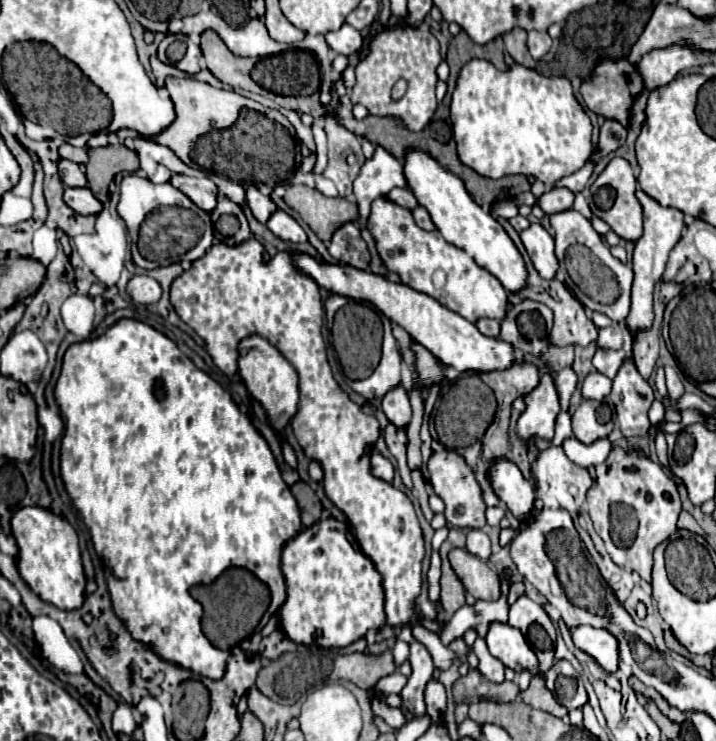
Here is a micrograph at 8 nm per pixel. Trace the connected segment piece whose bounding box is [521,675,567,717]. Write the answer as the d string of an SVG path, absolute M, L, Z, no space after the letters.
M535 675L529 683L529 687L525 691L521 691L521 701L525 701L527 705L531 705L535 709L547 711L555 717L567 717L567 707L563 707L555 701L553 693L545 687L545 679L539 675Z

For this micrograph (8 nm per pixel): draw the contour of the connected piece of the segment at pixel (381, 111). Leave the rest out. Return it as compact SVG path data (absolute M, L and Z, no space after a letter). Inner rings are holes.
M407 25L385 27L369 41L367 67L371 71L365 71L365 59L359 61L359 65L355 67L357 85L353 87L351 103L361 103L363 107L367 107L369 115L395 117L409 131L421 131L429 125L437 109L435 87L439 81L437 67L441 61L443 57L439 53L439 41L431 31L421 27L407 27ZM399 79L407 79L407 91L399 101L393 101L391 87Z

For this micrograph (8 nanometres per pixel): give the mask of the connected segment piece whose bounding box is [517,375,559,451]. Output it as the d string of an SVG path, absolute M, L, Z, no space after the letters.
M543 375L539 385L525 397L527 409L523 411L523 415L517 421L517 431L519 437L531 443L531 451L533 451L533 437L545 437L551 439L553 437L553 429L555 429L555 417L559 413L559 395L553 383L551 375Z

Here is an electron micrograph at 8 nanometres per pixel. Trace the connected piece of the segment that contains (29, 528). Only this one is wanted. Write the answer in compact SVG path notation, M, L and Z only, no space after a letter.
M21 507L11 517L11 533L19 547L17 569L31 591L59 609L79 609L85 599L85 573L77 533L69 521L43 507Z

